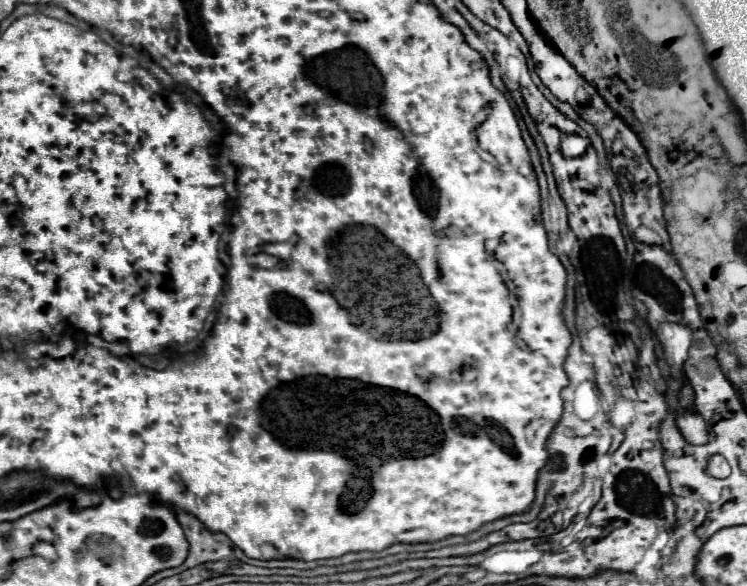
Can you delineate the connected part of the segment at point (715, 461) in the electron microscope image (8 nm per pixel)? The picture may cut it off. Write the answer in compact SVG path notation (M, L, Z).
M714 455L706 463L706 473L715 478L723 479L730 475L730 465L728 465L728 461L722 455Z

